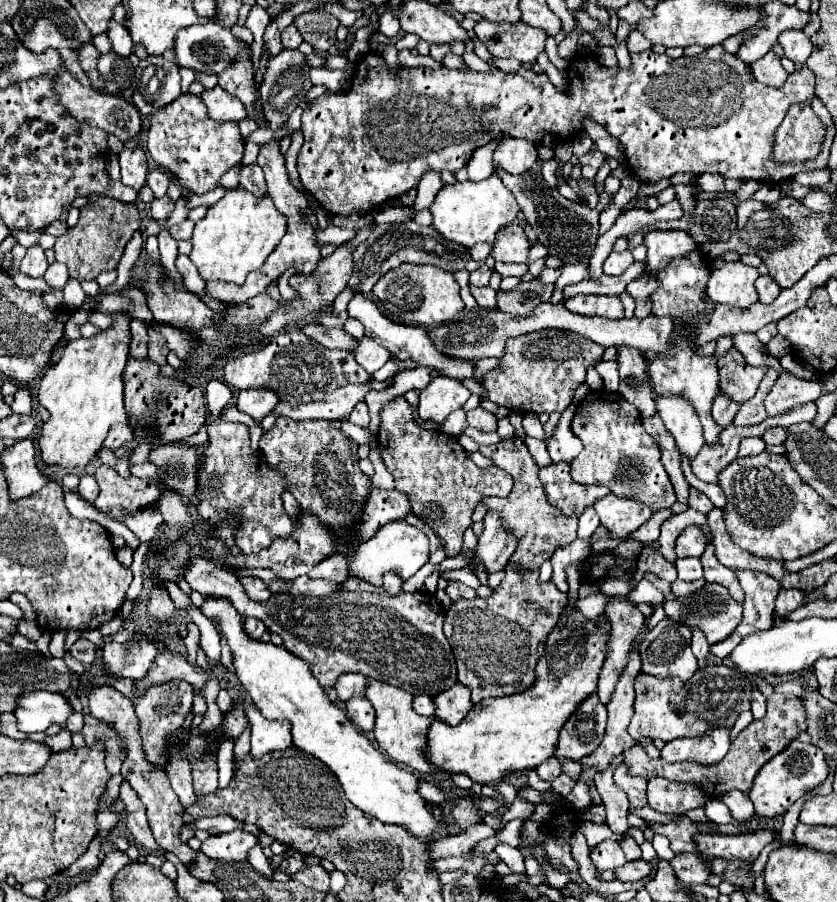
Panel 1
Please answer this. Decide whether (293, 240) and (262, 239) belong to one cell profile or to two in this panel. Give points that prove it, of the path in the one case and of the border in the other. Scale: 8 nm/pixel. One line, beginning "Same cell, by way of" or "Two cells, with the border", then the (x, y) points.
Two cells, with the border (247, 276), (263, 265), (267, 256), (275, 250), (281, 238), (285, 235), (287, 217), (282, 212), (279, 212), (273, 200)

